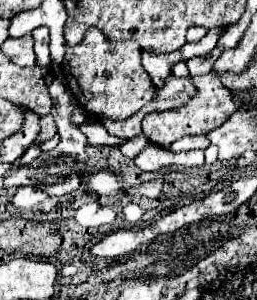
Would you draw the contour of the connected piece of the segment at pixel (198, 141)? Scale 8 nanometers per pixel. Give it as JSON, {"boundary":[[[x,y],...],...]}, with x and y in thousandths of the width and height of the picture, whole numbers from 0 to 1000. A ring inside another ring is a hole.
{"boundary":[[[763,450],[763,457],[708,457],[693,463],[685,477],[669,477],[669,503],[747,503],[747,500],[794,500],[817,483],[809,457],[794,450]]]}

